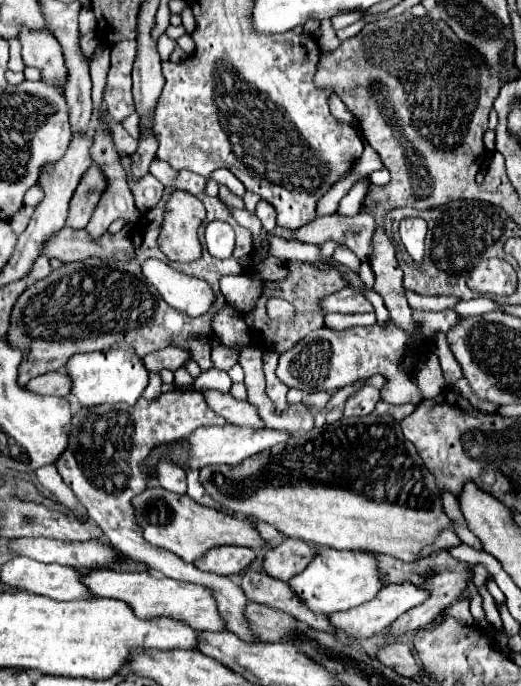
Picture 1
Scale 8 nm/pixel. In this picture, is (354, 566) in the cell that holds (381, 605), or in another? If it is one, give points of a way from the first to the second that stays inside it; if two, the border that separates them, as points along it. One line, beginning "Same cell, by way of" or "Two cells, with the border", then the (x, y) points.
Two cells, with the border (328, 616), (339, 611), (358, 607), (363, 603), (367, 603), (367, 601), (372, 601), (384, 587), (384, 584)

